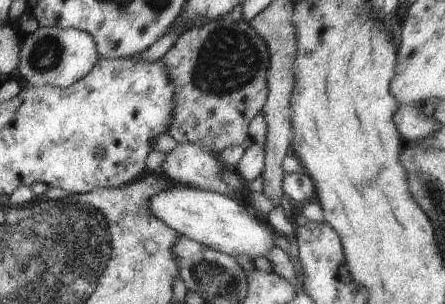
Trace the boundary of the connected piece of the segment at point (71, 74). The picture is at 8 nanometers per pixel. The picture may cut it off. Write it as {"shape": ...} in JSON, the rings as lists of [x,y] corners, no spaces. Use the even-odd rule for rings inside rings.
{"shape":[[[38,26],[29,34],[22,35],[18,73],[30,86],[59,87],[72,85],[94,69],[98,63],[99,53],[94,38],[78,28],[56,26]]]}

